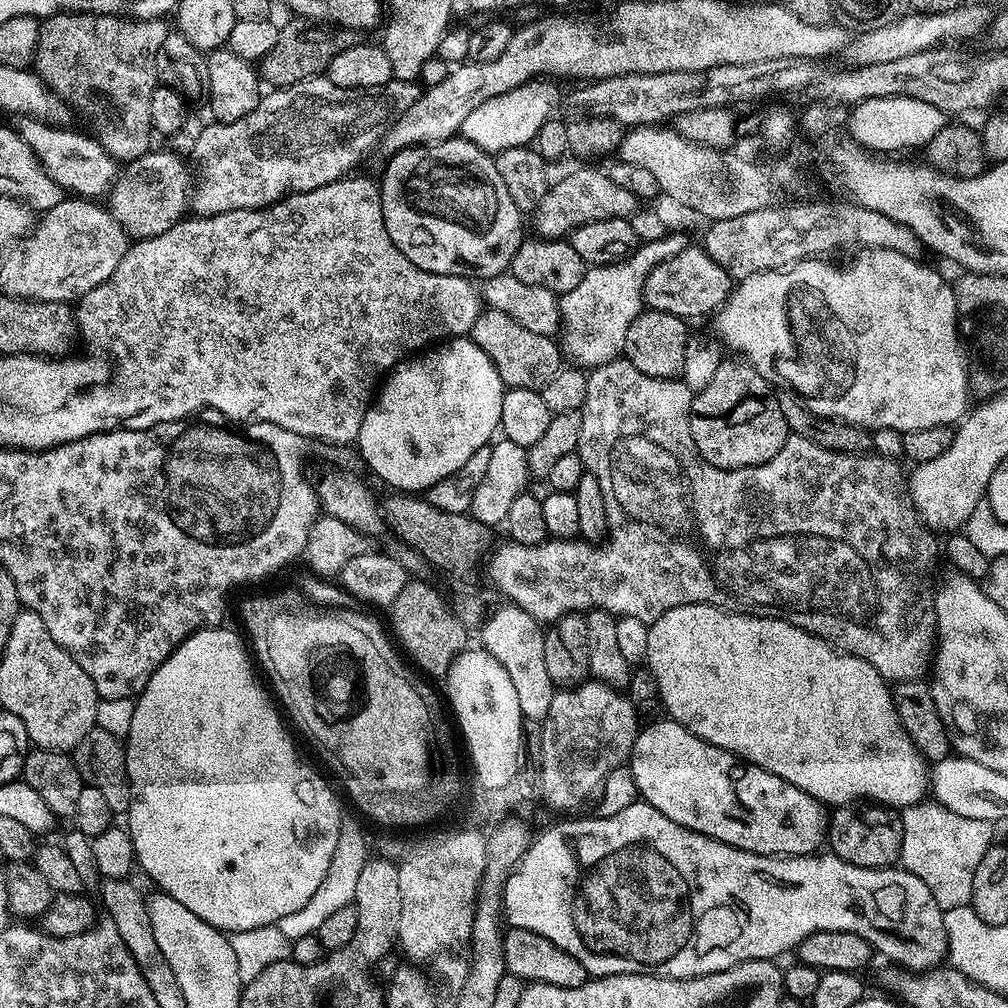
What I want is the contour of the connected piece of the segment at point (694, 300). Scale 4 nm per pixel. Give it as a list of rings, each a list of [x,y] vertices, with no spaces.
[[[690,246],[682,250],[674,258],[666,258],[650,274],[644,283],[644,303],[651,311],[665,312],[685,318],[692,316],[708,316],[724,307],[729,296],[732,295],[734,281],[722,270],[703,247]]]

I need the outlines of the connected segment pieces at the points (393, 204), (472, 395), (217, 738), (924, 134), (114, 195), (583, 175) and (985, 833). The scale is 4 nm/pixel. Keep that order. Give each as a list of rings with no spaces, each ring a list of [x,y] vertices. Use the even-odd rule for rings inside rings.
[[[453,138],[437,144],[422,144],[414,148],[403,148],[401,152],[393,152],[387,158],[389,160],[388,165],[384,168],[384,177],[379,177],[378,180],[382,198],[382,218],[386,222],[386,230],[394,242],[394,246],[398,246],[398,250],[402,250],[402,254],[406,254],[406,258],[410,258],[410,262],[414,262],[414,266],[434,274],[450,274],[469,278],[480,276],[481,281],[489,280],[492,276],[505,275],[511,269],[514,254],[518,250],[520,241],[525,239],[526,232],[524,232],[523,222],[520,221],[523,220],[522,213],[518,210],[518,206],[514,206],[514,202],[506,190],[506,185],[502,183],[502,177],[498,175],[496,161],[489,153],[474,146],[474,142],[463,138]]]
[[[457,336],[451,340],[437,343],[435,346],[429,346],[403,360],[392,369],[390,375],[379,385],[374,399],[368,405],[368,413],[362,418],[362,430],[356,436],[355,447],[360,447],[360,456],[368,463],[368,468],[384,484],[389,484],[389,489],[395,490],[400,494],[424,494],[429,488],[442,482],[442,478],[450,478],[462,466],[466,466],[468,459],[474,455],[474,450],[482,450],[497,435],[500,419],[502,418],[502,398],[506,391],[506,386],[486,350],[478,346],[468,336]]]
[[[228,626],[201,628],[192,636],[187,636],[154,670],[139,696],[135,697],[134,722],[130,722],[130,734],[126,737],[126,770],[130,782],[130,806],[126,813],[126,827],[134,842],[136,862],[159,891],[170,898],[182,902],[186,910],[191,910],[210,926],[219,928],[225,934],[250,931],[258,927],[279,925],[286,914],[302,910],[306,902],[318,890],[326,870],[330,870],[330,860],[334,858],[334,848],[338,846],[338,832],[342,819],[340,800],[332,793],[332,788],[296,753],[296,744],[290,733],[284,729],[274,705],[268,701],[262,685],[252,673],[252,664],[240,645],[240,640]]]
[[[899,96],[898,98],[870,98],[863,100],[861,104],[855,105],[851,109],[847,131],[852,131],[852,136],[857,140],[861,149],[867,150],[872,154],[900,154],[903,148],[920,148],[923,149],[934,138],[934,134],[938,134],[938,130],[942,130],[946,123],[946,114],[942,110],[938,110],[934,106],[930,106],[930,102],[918,102],[918,98],[906,98]]]
[[[150,150],[142,154],[137,160],[127,161],[123,165],[122,173],[117,177],[112,191],[106,198],[106,207],[112,213],[113,218],[122,226],[122,230],[133,241],[154,238],[154,234],[166,234],[170,226],[174,226],[179,220],[185,219],[190,208],[190,193],[194,188],[194,176],[188,173],[188,164],[176,152],[156,152]]]
[[[580,168],[573,176],[560,180],[551,185],[548,193],[544,195],[544,201],[534,213],[536,228],[541,237],[564,238],[573,229],[582,226],[586,222],[602,222],[606,218],[629,219],[638,211],[638,201],[630,190],[616,185],[607,171],[596,168]]]
[[[921,802],[903,809],[899,818],[902,822],[899,863],[903,871],[928,887],[937,909],[968,904],[974,890],[974,870],[978,870],[978,862],[982,862],[986,850],[994,843],[993,821],[962,818],[962,814],[954,814],[935,802]]]

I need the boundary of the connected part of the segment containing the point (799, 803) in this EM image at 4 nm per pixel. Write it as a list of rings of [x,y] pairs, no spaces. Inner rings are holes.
[[[663,719],[658,721],[657,724],[650,725],[649,728],[641,727],[637,731],[636,741],[632,747],[630,767],[636,783],[636,791],[643,803],[654,806],[654,810],[662,810],[662,814],[666,814],[666,818],[670,818],[670,822],[678,822],[678,826],[686,826],[698,834],[706,834],[718,842],[726,842],[730,846],[753,852],[759,856],[811,856],[821,851],[828,831],[829,813],[826,811],[825,805],[819,804],[814,798],[810,798],[810,794],[806,794],[804,790],[798,790],[796,786],[790,786],[790,782],[778,778],[776,774],[770,774],[758,766],[748,764],[745,760],[738,759],[734,754],[730,754],[726,750],[698,738],[692,732],[686,731],[676,720]]]

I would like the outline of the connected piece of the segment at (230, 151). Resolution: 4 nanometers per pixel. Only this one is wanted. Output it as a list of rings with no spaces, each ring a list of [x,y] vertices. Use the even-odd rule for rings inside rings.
[[[327,75],[311,76],[309,80],[298,82],[294,86],[268,90],[261,95],[258,106],[246,114],[246,118],[238,118],[238,122],[208,122],[208,125],[196,136],[196,160],[201,164],[200,176],[198,172],[198,185],[194,192],[194,212],[198,216],[213,216],[230,210],[246,210],[247,208],[264,208],[267,204],[274,204],[281,196],[293,192],[309,192],[315,188],[326,186],[335,180],[343,180],[353,171],[355,164],[360,164],[372,151],[381,147],[383,138],[392,129],[404,114],[410,110],[422,95],[419,83],[410,80],[398,80],[393,78],[380,88],[343,88],[334,86]]]

